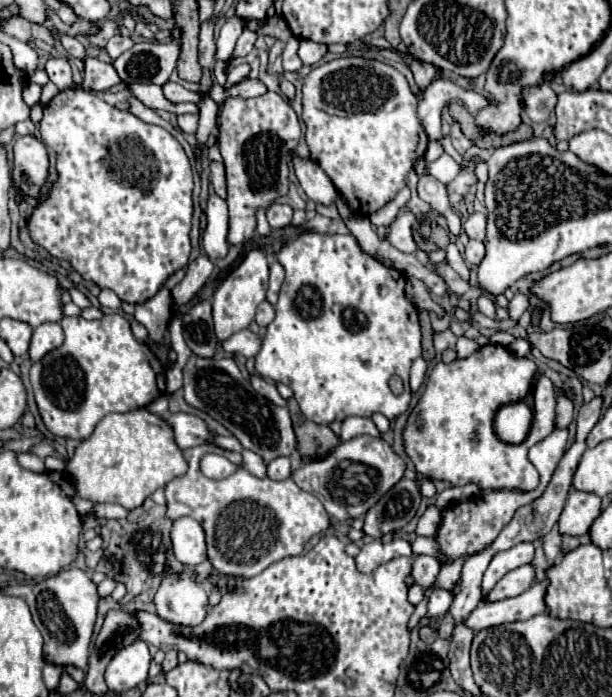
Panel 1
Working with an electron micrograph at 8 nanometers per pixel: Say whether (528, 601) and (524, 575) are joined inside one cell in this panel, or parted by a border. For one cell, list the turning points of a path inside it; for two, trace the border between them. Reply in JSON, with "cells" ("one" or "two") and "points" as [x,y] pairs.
{"cells":"two","points":[[487,599],[489,602],[496,602],[505,600],[505,598],[519,596],[519,594],[523,594],[523,592],[526,592],[534,583]]}

